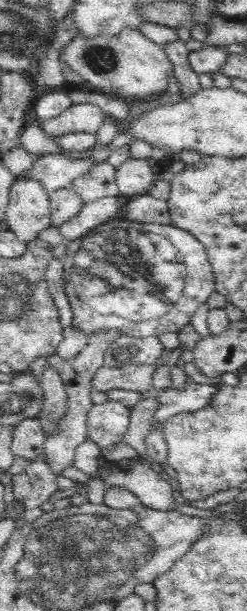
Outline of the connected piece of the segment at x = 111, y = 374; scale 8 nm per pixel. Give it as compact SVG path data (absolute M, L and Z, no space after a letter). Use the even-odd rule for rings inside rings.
M159 359L155 364L133 364L121 368L101 367L91 381L92 391L105 392L109 389L137 390L144 395L153 385L153 374L164 362Z

